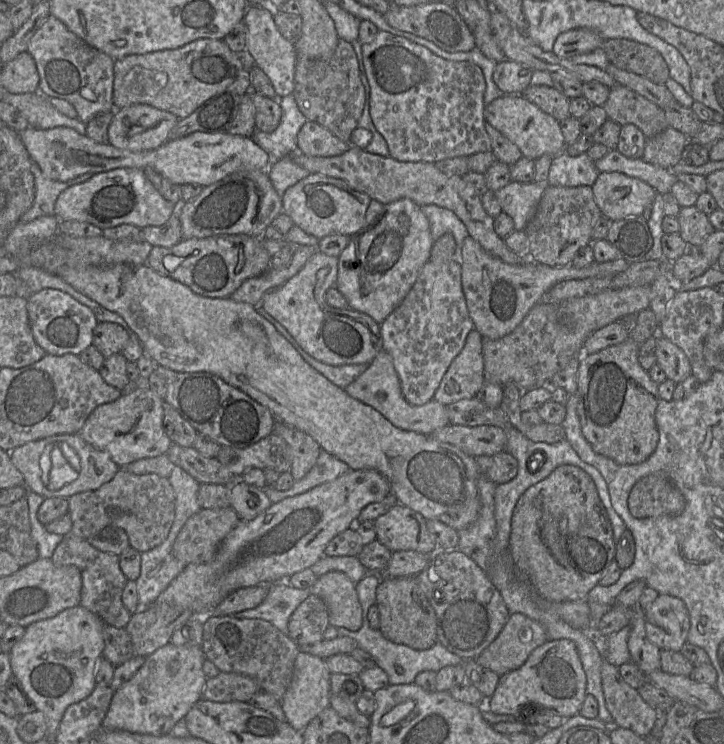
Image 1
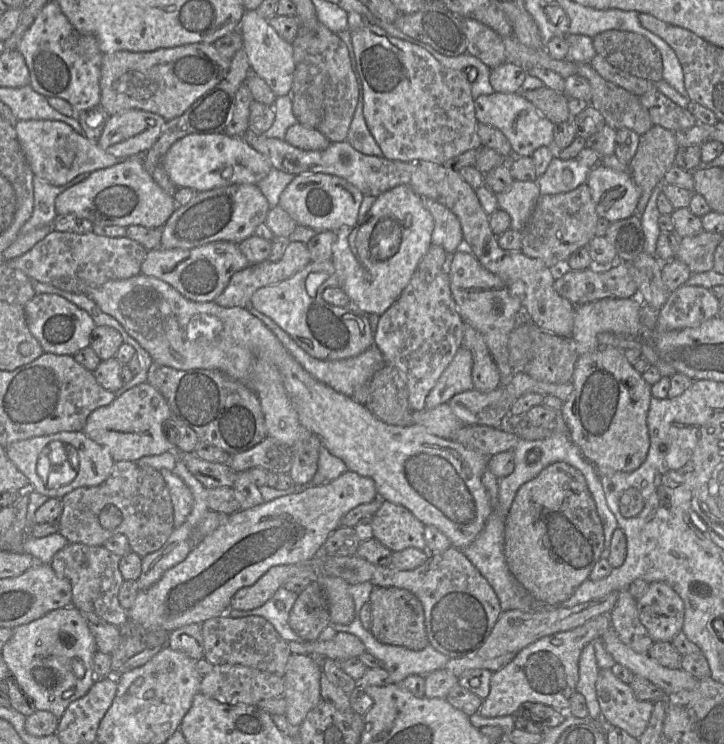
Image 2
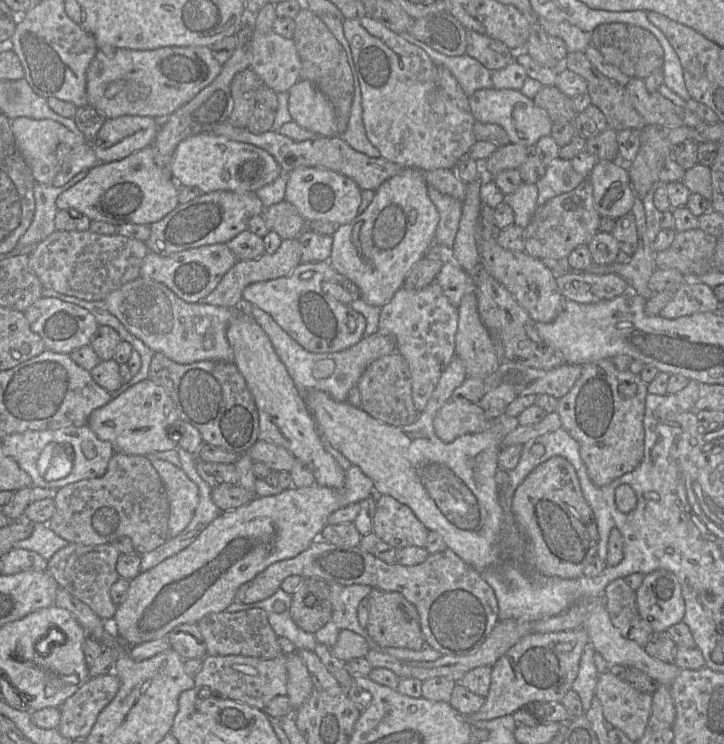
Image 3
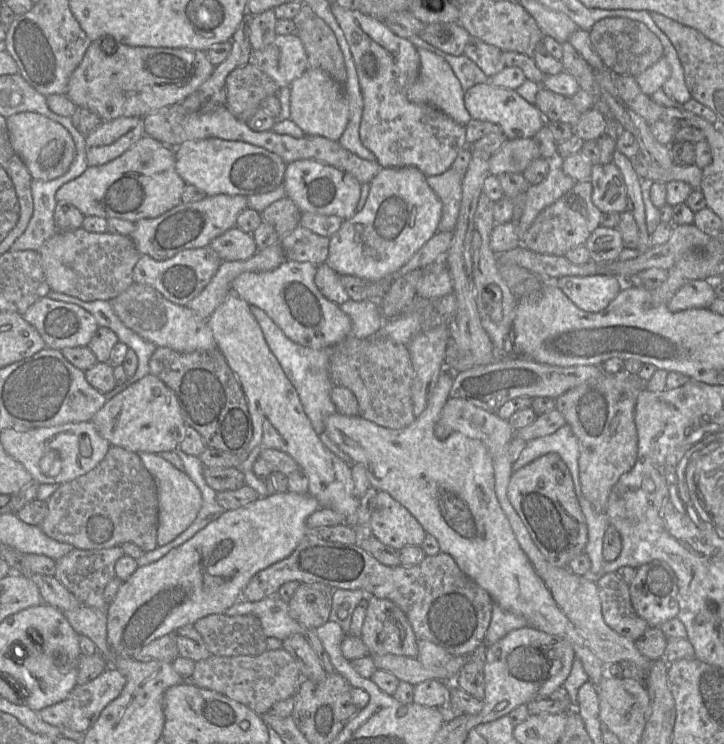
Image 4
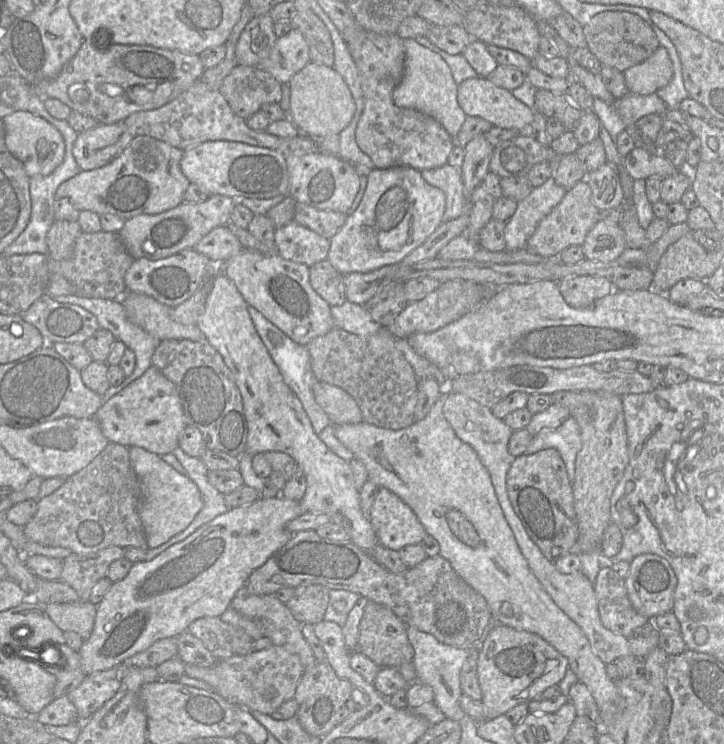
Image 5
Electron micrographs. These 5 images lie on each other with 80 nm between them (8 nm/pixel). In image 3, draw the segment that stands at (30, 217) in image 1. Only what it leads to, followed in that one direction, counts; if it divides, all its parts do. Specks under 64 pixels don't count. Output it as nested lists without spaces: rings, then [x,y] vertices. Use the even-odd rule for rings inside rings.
[[[35,182],[33,194],[35,212],[31,224],[19,238],[15,247],[37,246],[47,236],[56,230],[55,215],[57,212],[56,199],[68,189],[68,184],[52,186]]]

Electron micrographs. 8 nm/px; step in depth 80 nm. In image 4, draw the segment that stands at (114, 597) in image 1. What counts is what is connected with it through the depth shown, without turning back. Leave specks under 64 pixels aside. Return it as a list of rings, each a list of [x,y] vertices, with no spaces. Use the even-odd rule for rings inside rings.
[[[121,546],[104,549],[73,549],[70,553],[56,560],[54,577],[85,606],[106,611],[108,603],[104,598],[104,589],[115,578],[115,564],[125,553]]]

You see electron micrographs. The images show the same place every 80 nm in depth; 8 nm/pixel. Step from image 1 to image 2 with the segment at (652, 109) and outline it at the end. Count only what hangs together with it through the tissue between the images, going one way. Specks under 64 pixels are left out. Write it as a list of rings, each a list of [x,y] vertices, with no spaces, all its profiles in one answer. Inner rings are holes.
[[[576,63],[577,75],[586,78],[591,87],[590,105],[598,110],[604,117],[605,123],[618,130],[628,128],[635,131],[640,136],[647,132],[654,123],[647,109],[640,103],[639,96],[630,93],[626,89],[606,80],[599,75],[588,63]]]

